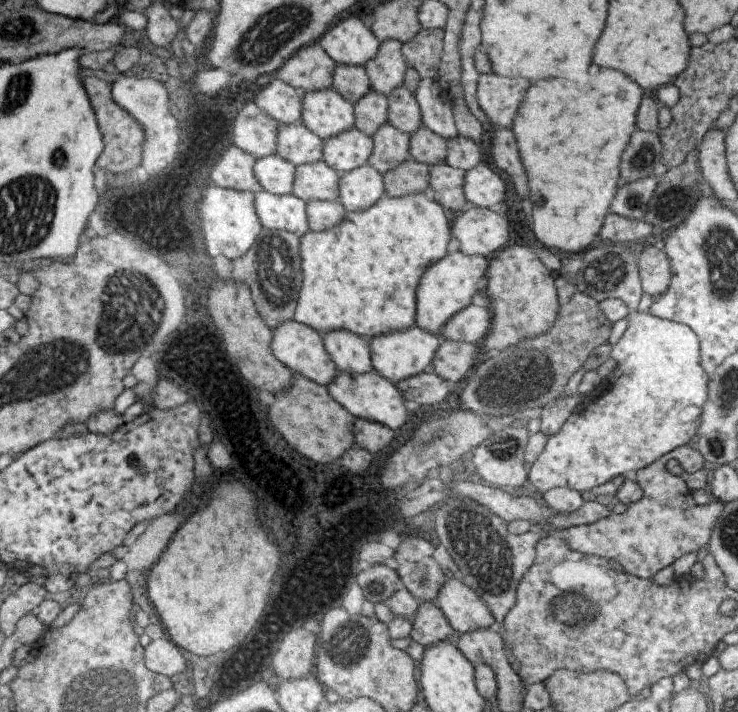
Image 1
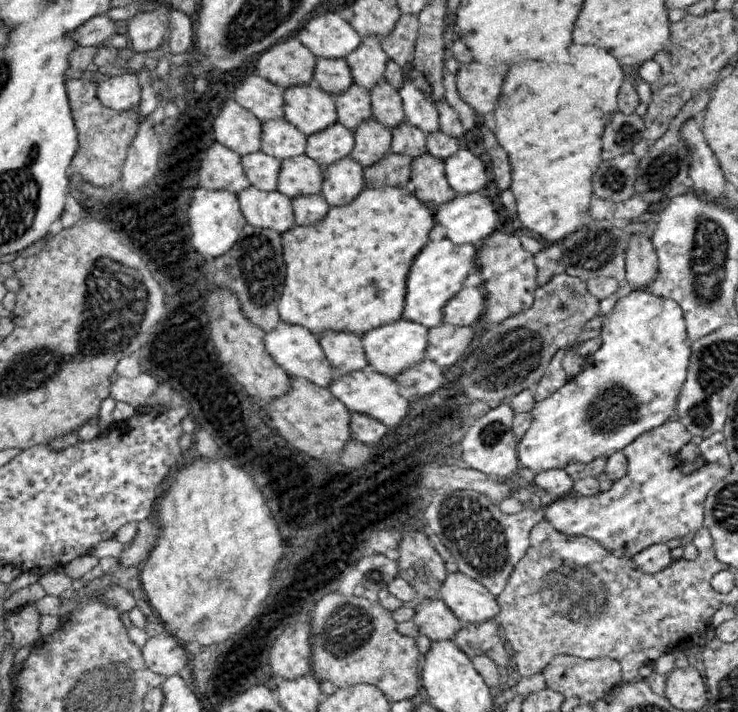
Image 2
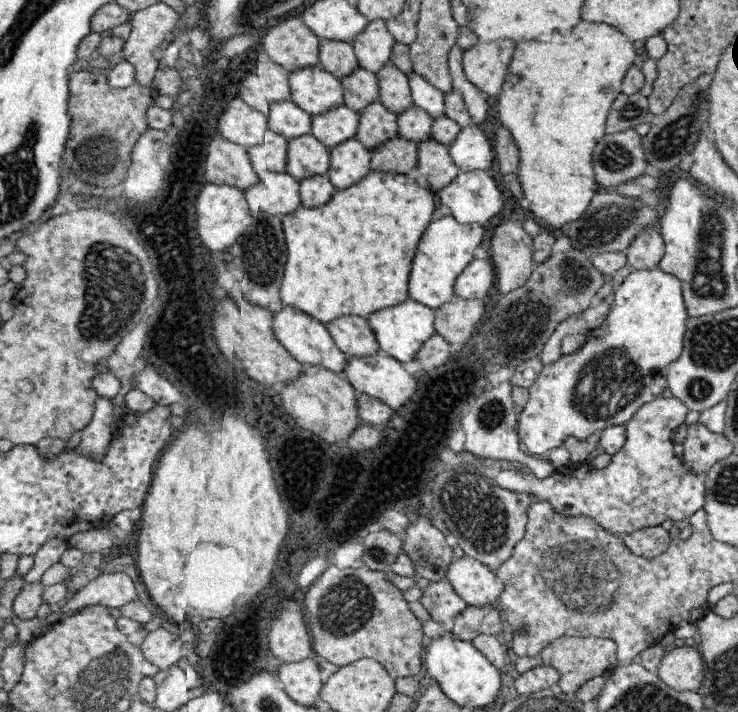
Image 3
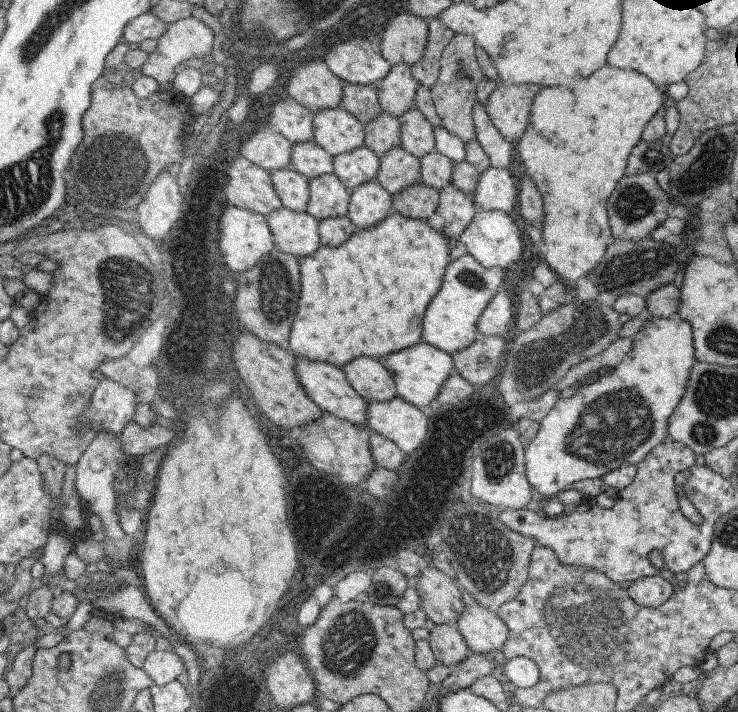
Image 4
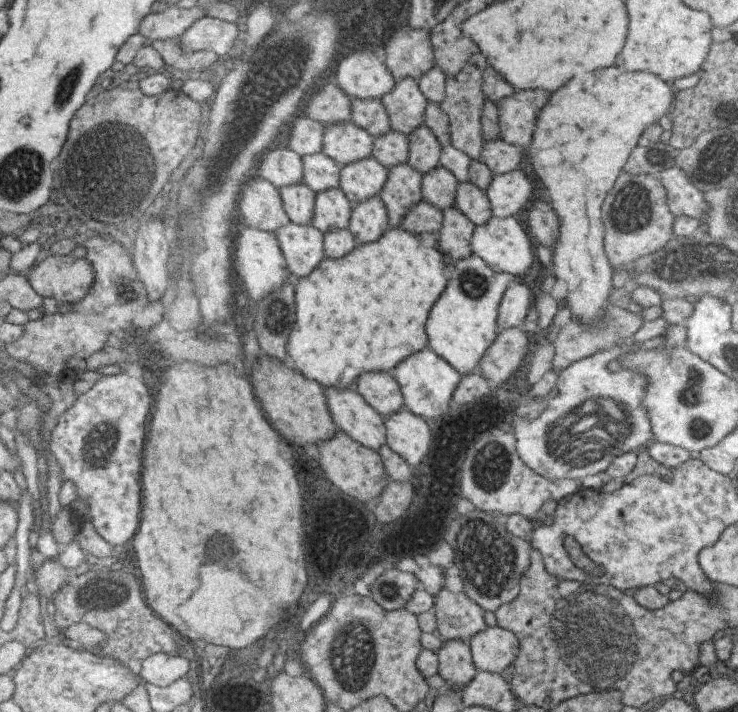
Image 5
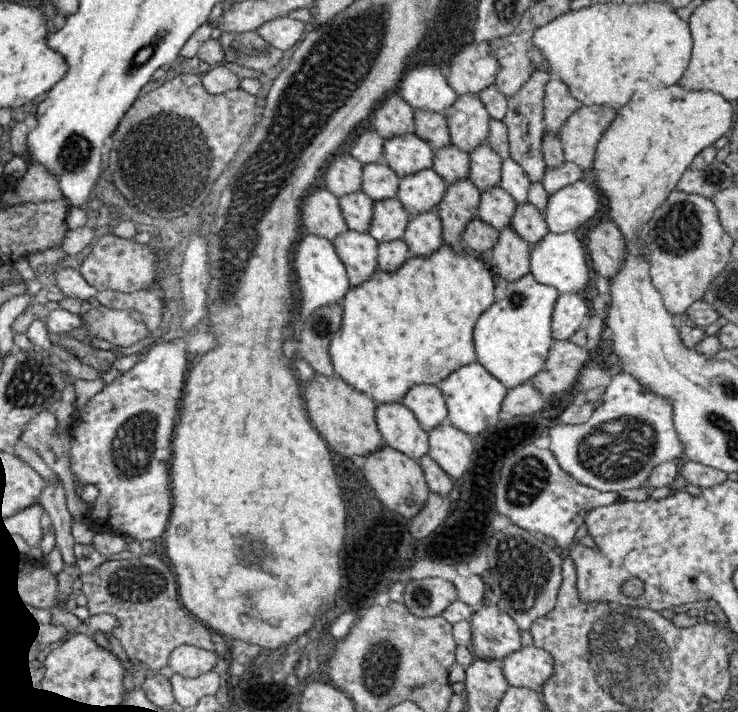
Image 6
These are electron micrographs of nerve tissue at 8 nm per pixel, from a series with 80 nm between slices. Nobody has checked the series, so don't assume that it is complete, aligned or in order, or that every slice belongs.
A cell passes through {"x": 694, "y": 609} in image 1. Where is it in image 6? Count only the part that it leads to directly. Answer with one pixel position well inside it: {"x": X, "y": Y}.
{"x": 607, "y": 658}

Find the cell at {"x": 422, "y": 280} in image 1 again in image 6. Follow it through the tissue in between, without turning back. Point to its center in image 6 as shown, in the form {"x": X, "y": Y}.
{"x": 510, "y": 341}

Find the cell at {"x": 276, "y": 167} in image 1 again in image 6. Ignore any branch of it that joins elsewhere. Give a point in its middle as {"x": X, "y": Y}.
{"x": 357, "y": 209}

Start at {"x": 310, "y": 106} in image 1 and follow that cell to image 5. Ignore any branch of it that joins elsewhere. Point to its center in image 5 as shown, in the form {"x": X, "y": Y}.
{"x": 345, "y": 143}

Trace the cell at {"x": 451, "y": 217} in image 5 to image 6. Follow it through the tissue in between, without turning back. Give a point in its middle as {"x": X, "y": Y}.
{"x": 510, "y": 259}

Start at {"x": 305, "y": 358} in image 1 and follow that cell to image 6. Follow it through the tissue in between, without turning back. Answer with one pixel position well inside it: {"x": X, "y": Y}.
{"x": 399, "y": 429}

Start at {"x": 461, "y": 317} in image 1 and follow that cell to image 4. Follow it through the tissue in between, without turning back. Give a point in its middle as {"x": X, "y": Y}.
{"x": 495, "y": 319}

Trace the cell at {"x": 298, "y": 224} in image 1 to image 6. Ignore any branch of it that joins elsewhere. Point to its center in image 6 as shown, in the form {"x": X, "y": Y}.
{"x": 358, "y": 251}

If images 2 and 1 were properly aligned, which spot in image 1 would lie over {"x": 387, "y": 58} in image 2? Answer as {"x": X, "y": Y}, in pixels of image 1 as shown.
{"x": 411, "y": 71}

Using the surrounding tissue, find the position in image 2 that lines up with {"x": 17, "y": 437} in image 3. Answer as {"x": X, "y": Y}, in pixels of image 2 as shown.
{"x": 17, "y": 448}

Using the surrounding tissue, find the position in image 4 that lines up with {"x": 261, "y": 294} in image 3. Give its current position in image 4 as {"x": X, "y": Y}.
{"x": 274, "y": 327}

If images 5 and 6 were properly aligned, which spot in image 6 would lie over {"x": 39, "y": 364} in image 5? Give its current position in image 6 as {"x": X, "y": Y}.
{"x": 84, "y": 352}

